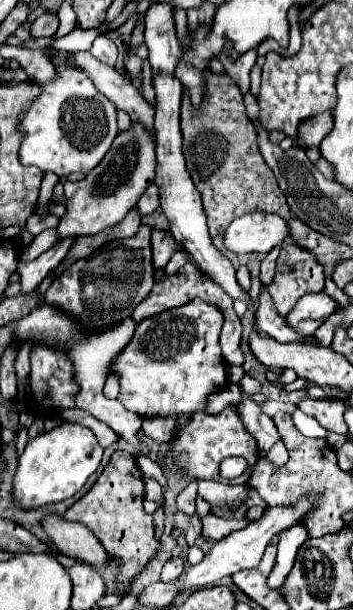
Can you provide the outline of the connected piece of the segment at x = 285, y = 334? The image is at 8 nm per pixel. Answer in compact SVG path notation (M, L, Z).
M260 291L260 299L258 299L258 311L254 315L254 327L258 331L262 331L268 337L274 337L276 341L288 343L288 341L308 341L314 343L312 337L302 337L296 331L292 331L286 325L286 319L282 315L276 315L276 309L272 307L272 299L268 297L268 291Z

